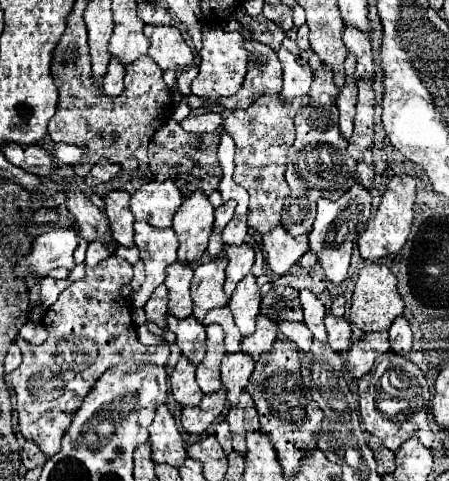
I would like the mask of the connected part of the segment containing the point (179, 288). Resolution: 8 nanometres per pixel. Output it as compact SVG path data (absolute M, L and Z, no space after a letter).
M174 263L168 267L166 271L166 287L168 287L168 295L170 295L170 303L168 303L168 313L178 317L178 319L186 319L192 315L192 297L190 297L190 283L192 283L192 269L190 267L182 267L182 263Z

